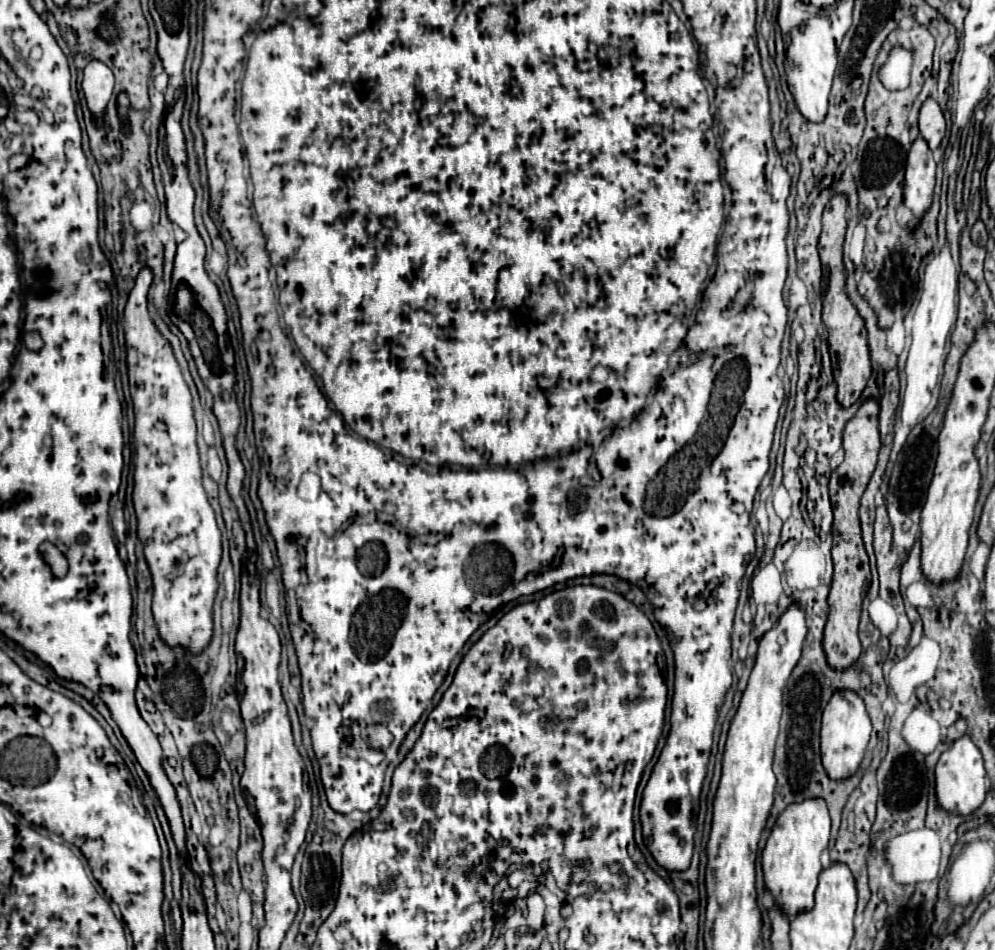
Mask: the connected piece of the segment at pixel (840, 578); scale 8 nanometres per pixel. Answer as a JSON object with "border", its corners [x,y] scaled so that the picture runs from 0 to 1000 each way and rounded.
{"border":[[[870,420],[862,435],[850,445],[848,452],[848,475],[850,481],[842,489],[840,496],[836,496],[834,502],[834,527],[838,536],[838,576],[836,576],[836,588],[838,588],[838,607],[836,607],[836,620],[832,626],[834,647],[828,660],[828,685],[832,692],[834,702],[848,706],[852,704],[864,689],[866,679],[862,673],[862,654],[866,643],[866,633],[870,628],[872,616],[874,616],[874,595],[872,584],[866,569],[864,559],[864,544],[862,544],[862,532],[864,523],[878,498],[882,475],[884,475],[884,456],[882,456],[882,424],[878,420]]]}

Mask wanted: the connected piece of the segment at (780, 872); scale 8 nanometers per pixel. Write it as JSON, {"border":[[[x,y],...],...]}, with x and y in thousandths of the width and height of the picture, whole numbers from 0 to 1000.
{"border":[[[816,839],[814,843],[792,847],[782,858],[766,896],[766,915],[770,934],[776,938],[780,953],[784,953],[790,963],[800,963],[802,959],[814,957],[818,953],[822,919],[826,917],[824,900],[828,892],[832,892],[832,885],[834,858],[826,839]]]}

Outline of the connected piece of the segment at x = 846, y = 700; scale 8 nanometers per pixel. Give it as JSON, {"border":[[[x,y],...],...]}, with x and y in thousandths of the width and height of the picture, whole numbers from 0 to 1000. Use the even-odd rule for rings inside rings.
{"border":[[[856,725],[838,727],[826,753],[826,803],[836,820],[852,818],[862,809],[874,778],[874,769],[874,755],[862,729],[858,729]]]}

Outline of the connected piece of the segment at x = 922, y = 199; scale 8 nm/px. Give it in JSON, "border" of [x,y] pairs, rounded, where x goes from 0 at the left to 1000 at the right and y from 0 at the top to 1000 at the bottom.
{"border":[[[929,144],[917,151],[911,169],[911,193],[909,193],[909,216],[913,216],[921,231],[925,231],[937,214],[941,169],[937,157],[931,153]]]}

